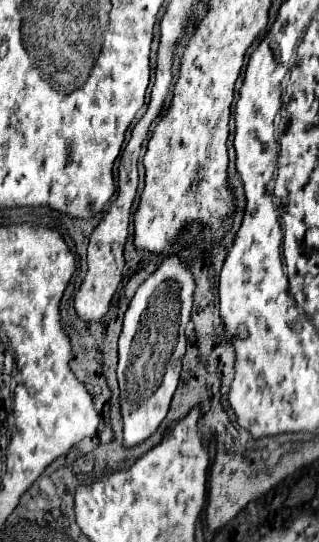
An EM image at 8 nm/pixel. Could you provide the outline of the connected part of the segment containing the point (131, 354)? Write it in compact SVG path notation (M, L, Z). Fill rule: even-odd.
M179 255L163 259L155 273L133 295L119 337L117 379L121 389L123 443L135 447L157 431L167 415L171 397L179 383L181 361L187 347L187 323L191 317L195 279L187 261Z

